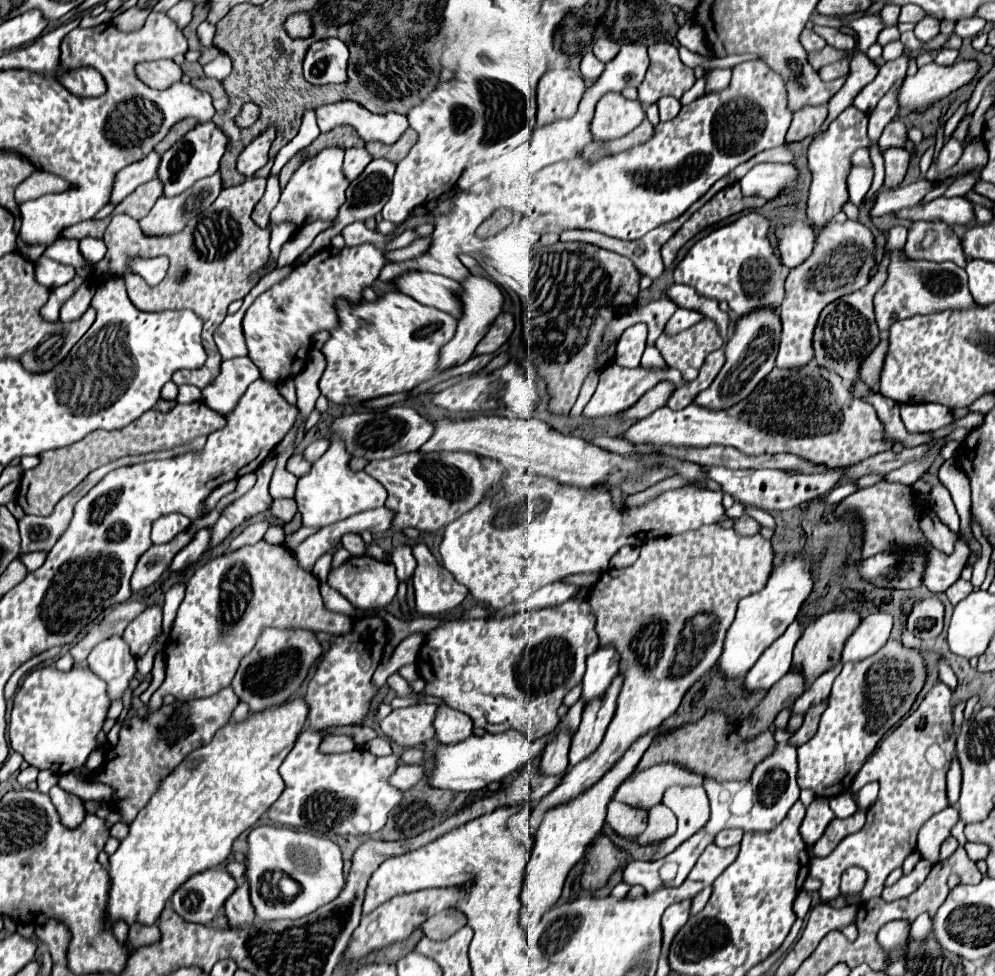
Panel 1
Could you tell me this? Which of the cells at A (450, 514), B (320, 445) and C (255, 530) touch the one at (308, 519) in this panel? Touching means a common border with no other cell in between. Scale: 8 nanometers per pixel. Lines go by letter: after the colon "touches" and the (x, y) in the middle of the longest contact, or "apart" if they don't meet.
A: touches (379, 483)
B: touches (323, 454)
C: apart

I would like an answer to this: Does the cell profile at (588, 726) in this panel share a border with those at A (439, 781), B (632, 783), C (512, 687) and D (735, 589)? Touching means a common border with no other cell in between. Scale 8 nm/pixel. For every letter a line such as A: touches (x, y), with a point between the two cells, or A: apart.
A: touches (580, 722)
B: apart
C: apart
D: touches (607, 726)

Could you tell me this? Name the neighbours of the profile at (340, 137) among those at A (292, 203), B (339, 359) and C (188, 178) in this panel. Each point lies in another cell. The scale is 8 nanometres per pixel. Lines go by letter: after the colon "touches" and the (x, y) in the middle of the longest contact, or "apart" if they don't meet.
A: touches (310, 157)
B: apart
C: apart

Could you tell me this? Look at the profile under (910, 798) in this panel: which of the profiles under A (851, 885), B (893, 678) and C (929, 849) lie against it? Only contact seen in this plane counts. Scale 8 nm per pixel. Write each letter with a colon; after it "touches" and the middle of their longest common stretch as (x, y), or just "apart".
A: touches (850, 867)
B: touches (869, 756)
C: touches (924, 823)

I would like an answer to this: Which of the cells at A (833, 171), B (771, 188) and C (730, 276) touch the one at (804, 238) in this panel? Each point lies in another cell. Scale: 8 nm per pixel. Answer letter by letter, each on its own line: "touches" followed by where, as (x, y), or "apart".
A: touches (811, 226)
B: apart
C: touches (783, 264)

